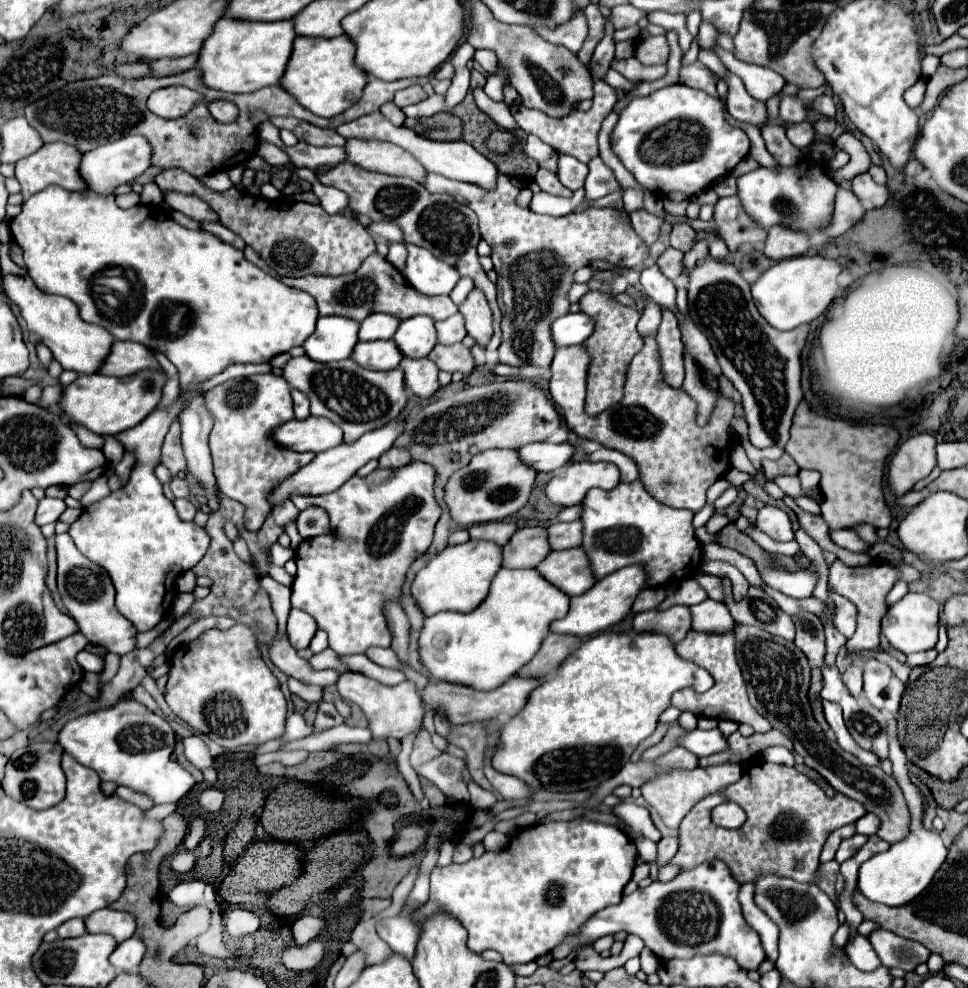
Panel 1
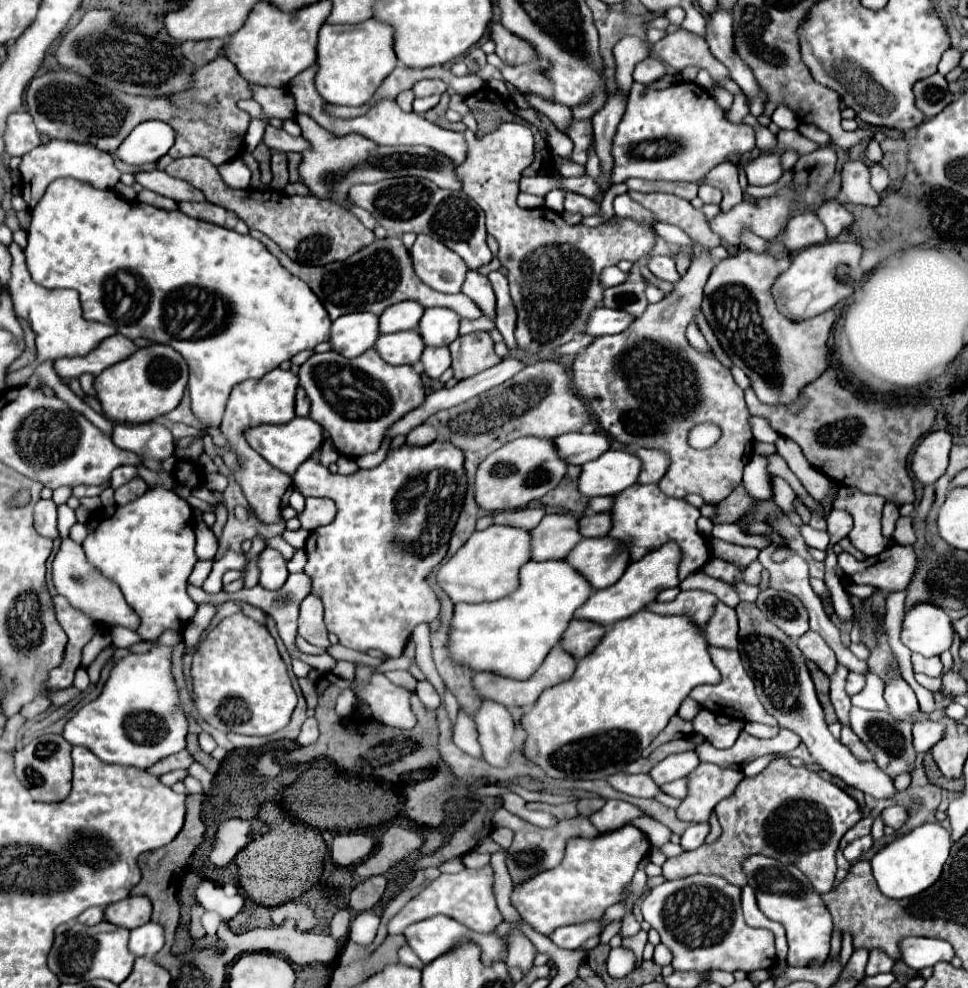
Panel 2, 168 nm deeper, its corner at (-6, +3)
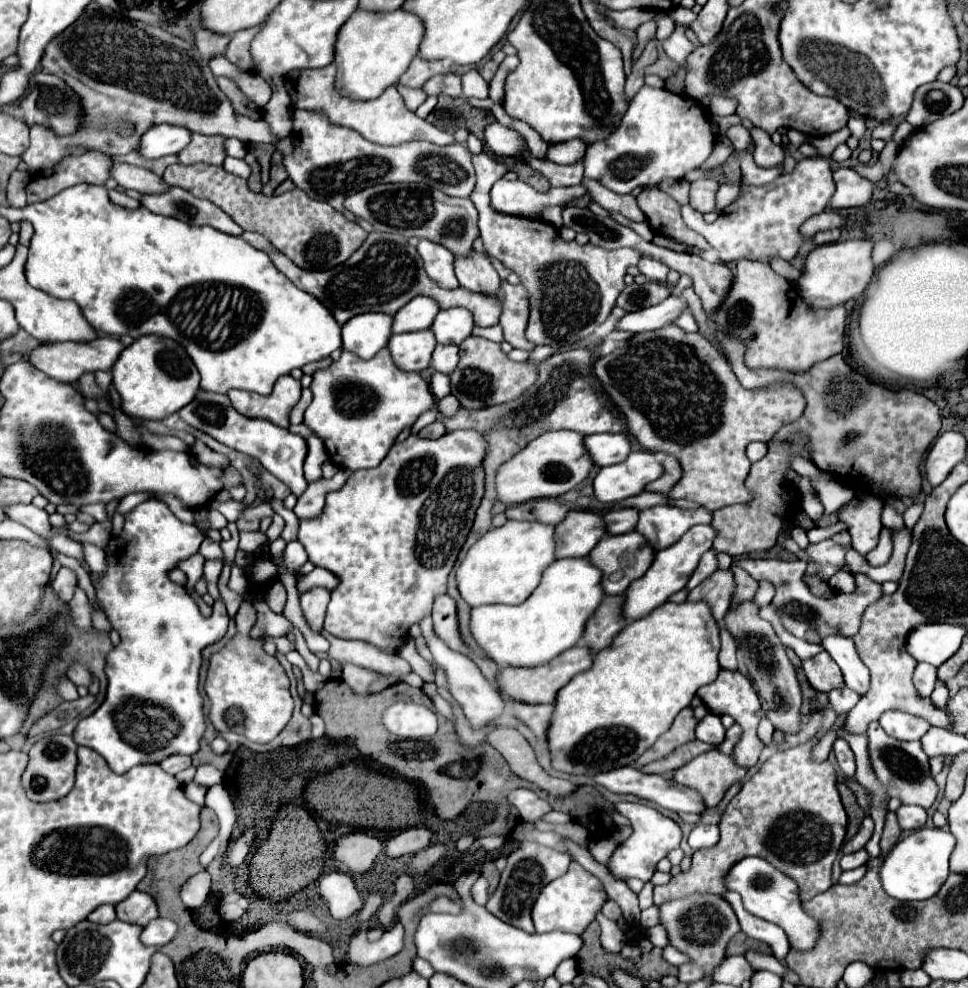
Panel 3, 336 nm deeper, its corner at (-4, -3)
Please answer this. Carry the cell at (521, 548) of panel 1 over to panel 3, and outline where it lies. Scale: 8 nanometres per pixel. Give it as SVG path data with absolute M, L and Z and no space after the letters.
M569 511L555 529L555 557L587 557L605 535L601 515L591 511Z

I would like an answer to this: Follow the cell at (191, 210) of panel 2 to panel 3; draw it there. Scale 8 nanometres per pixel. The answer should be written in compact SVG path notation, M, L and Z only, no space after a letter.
M171 187L167 193L161 195L143 195L141 205L153 213L177 217L191 225L209 225L227 235L243 233L243 229L217 205L213 205L211 201L197 199L181 187Z

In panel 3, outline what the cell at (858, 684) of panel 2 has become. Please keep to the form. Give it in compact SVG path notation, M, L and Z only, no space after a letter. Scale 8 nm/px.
M841 687L841 689L833 689L829 691L829 703L831 703L831 709L841 715L843 711L849 711L853 705L857 705L859 701L859 695L849 689L849 687Z

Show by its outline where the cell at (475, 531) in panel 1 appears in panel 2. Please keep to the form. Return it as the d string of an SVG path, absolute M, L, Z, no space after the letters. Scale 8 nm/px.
M525 507L525 509L507 509L495 513L495 523L497 525L511 525L511 527L523 527L523 529L535 529L539 521L547 515L543 507Z

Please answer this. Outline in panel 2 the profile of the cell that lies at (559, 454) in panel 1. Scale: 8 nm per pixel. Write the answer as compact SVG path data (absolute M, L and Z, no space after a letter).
M567 433L555 439L559 457L571 465L585 465L597 459L603 451L611 449L611 439L607 433Z

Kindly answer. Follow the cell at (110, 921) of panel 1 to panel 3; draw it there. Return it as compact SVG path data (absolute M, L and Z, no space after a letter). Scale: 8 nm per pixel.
M133 891L127 899L117 903L115 913L119 921L141 925L141 927L145 927L149 921L153 921L159 915L153 897L141 891Z

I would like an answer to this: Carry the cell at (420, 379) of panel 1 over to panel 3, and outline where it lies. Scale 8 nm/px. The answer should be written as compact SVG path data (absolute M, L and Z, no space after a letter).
M437 345L431 357L431 367L439 373L451 375L457 367L459 355L457 355L457 345Z

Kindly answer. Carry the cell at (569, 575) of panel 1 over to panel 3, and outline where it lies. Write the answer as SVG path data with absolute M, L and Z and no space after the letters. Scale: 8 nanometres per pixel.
M631 531L631 533L623 533L623 535L605 535L593 547L593 551L587 555L587 561L593 567L601 569L601 573L603 573L601 587L603 587L605 595L621 595L633 579L639 579L649 569L649 563L653 561L653 555L655 555L655 551L649 549L645 539L641 539L641 535Z

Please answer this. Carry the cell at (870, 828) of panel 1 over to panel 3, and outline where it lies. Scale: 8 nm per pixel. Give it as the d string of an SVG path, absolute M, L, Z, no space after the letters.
M901 805L897 809L897 821L901 831L913 831L913 829L921 829L927 821L927 813L923 807L919 805Z

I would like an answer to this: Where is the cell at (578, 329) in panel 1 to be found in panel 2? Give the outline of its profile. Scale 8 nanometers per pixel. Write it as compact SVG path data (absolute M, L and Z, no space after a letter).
M597 307L595 311L591 311L587 329L583 333L589 333L589 335L595 335L595 337L621 333L623 329L627 329L631 325L631 321L635 321L635 317L631 317L629 313L623 313L621 309Z

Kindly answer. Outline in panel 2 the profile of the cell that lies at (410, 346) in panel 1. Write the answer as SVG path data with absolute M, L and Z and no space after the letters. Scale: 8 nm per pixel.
M427 309L419 323L419 333L425 345L449 345L459 337L459 321L461 317L451 309Z

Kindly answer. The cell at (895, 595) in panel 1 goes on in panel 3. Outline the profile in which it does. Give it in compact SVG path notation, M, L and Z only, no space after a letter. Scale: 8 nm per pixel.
M839 569L827 583L839 593L853 593L855 591L855 577L843 569Z

